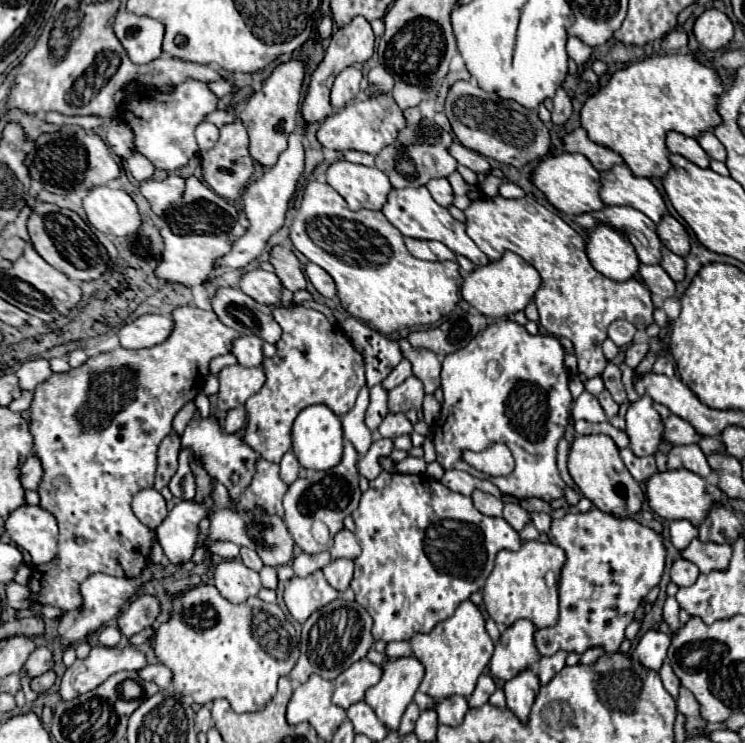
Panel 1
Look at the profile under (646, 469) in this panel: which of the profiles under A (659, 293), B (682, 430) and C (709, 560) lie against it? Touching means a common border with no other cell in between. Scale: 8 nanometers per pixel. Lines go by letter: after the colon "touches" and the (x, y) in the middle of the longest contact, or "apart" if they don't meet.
A: apart
B: apart
C: apart

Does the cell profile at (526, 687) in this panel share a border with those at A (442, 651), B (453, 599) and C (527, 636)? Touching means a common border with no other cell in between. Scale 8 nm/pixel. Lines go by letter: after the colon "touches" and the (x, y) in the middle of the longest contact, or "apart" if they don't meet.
A: apart
B: apart
C: touches (519, 673)

